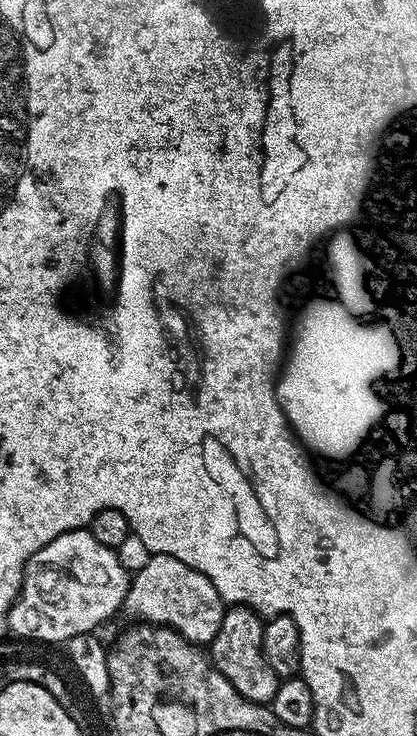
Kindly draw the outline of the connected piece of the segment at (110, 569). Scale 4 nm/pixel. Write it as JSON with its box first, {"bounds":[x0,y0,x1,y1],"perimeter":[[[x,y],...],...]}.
{"bounds":[8,527,130,645],"perimeter":[[[87,527],[58,534],[54,542],[42,546],[42,550],[38,550],[38,554],[31,556],[24,565],[24,581],[16,593],[15,602],[8,609],[8,632],[24,640],[41,640],[44,644],[60,645],[75,636],[95,633],[99,624],[106,623],[116,611],[119,613],[124,607],[130,572],[124,569],[120,555],[117,549],[102,546],[102,542],[98,542],[98,538],[94,538]]]}

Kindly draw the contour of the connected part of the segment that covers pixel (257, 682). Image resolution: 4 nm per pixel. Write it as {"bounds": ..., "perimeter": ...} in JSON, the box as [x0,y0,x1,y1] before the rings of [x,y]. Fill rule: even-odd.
{"bounds":[210,606,281,705],"perimeter":[[[232,606],[225,611],[222,626],[218,626],[218,634],[210,645],[210,659],[215,668],[246,698],[255,704],[271,705],[274,694],[278,690],[281,677],[270,670],[262,650],[262,634],[265,621],[251,607]]]}

